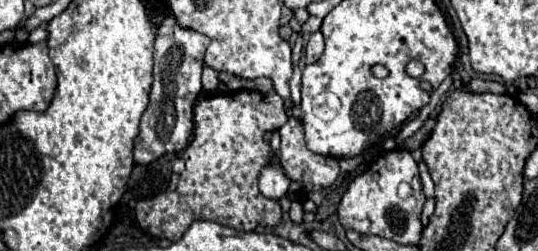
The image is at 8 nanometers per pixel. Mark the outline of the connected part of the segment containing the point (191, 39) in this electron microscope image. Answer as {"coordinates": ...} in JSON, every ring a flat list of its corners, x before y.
{"coordinates":[[168,17,156,35,154,47,154,83,150,103,140,119,140,133,134,139,134,163,148,165,164,153,180,153,186,149,194,129,192,107,202,91,202,67,208,39,196,31,184,31,174,17]]}

